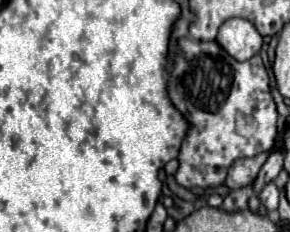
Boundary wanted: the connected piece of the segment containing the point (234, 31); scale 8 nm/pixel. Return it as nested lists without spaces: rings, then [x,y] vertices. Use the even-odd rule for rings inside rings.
[[[240,17],[224,21],[216,41],[228,55],[232,55],[238,61],[246,61],[262,49],[262,37],[256,31],[256,27]]]

